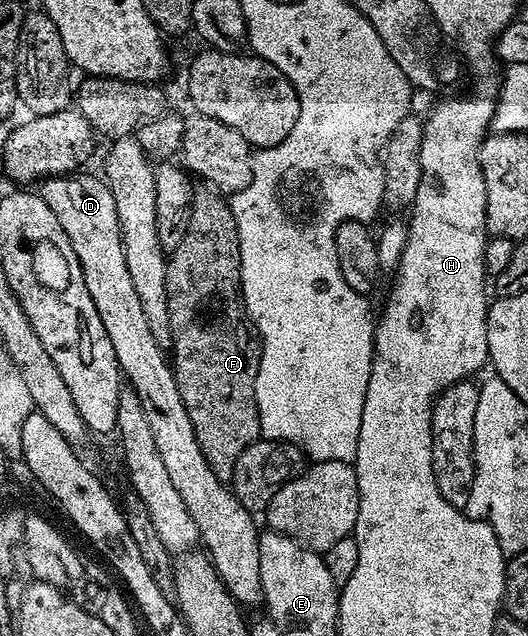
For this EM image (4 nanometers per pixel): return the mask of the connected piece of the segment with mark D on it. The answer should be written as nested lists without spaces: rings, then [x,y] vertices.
[[[87,171],[46,178],[37,192],[49,211],[57,215],[57,223],[61,223],[61,231],[65,231],[67,244],[73,247],[73,255],[77,255],[93,307],[97,307],[97,315],[101,315],[109,343],[113,343],[119,372],[130,389],[137,391],[137,399],[141,399],[141,408],[145,410],[149,428],[153,431],[166,474],[196,524],[202,548],[209,554],[217,575],[234,601],[243,607],[262,606],[261,529],[255,526],[256,518],[235,498],[213,467],[209,467],[201,443],[197,443],[197,431],[193,431],[193,419],[189,419],[185,399],[181,399],[172,362],[164,349],[157,347],[145,311],[141,311],[141,299],[137,299],[133,279],[129,279],[113,191],[102,176],[90,177],[83,172]]]

